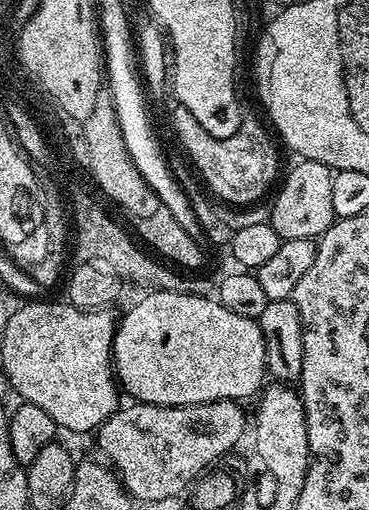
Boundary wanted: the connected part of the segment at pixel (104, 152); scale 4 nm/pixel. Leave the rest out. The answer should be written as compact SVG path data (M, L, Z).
M101 89L97 93L94 109L91 110L90 117L84 118L82 127L84 127L83 154L90 161L95 190L100 190L122 213L138 213L138 215L156 213L163 205L162 200L140 176L130 153L127 152L111 91Z

